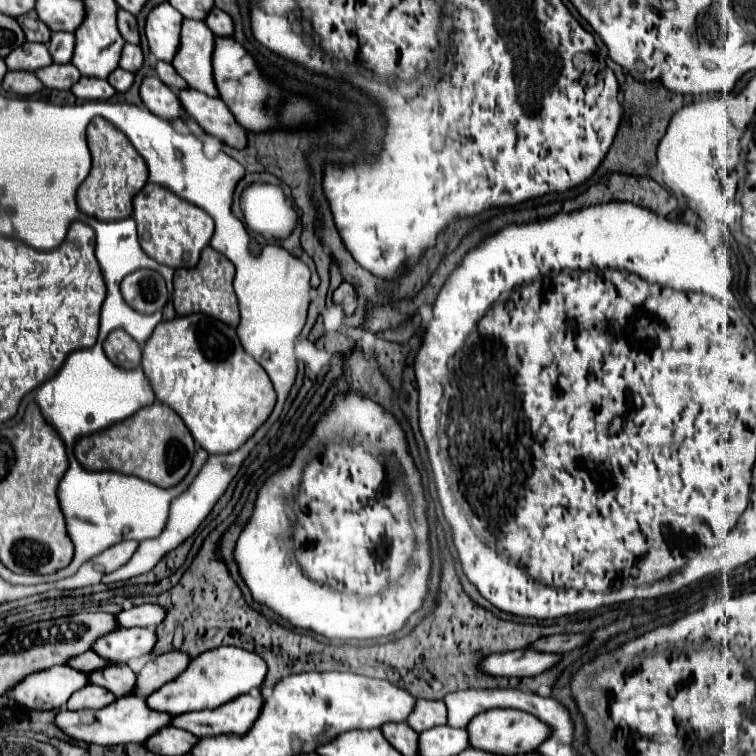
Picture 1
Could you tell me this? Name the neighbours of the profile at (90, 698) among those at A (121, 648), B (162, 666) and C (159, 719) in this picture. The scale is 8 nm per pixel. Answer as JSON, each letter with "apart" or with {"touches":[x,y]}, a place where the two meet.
{"A":"apart","B":"apart","C":{"touches":[90,709]}}

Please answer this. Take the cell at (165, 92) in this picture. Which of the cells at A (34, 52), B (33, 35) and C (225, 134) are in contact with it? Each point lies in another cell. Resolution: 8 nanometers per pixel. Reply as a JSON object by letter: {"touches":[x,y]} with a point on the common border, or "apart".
{"A":"apart","B":"apart","C":{"touches":[181,104]}}

